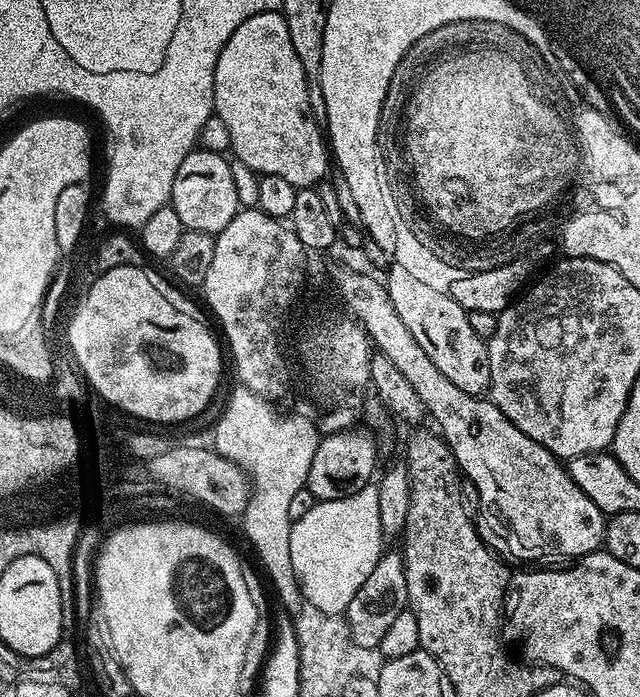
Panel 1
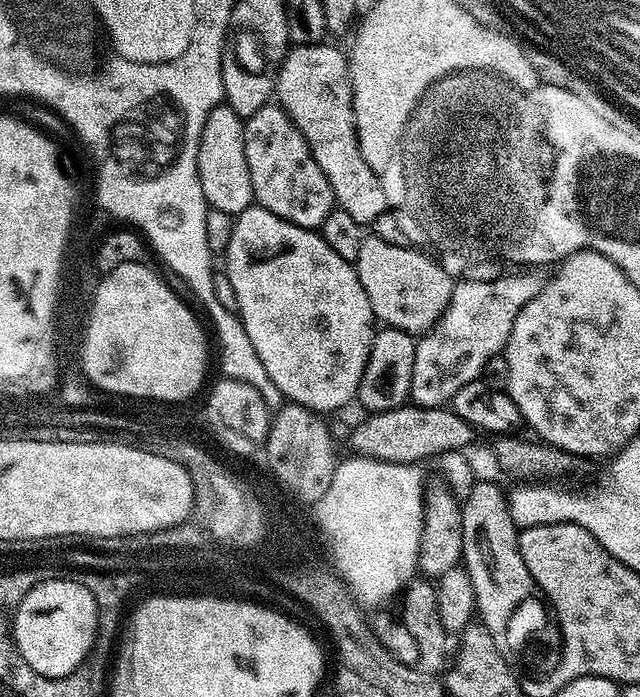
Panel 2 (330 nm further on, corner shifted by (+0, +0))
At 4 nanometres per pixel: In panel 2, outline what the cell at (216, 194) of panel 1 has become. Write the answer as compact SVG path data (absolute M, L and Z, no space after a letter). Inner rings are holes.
M221 102L206 118L198 142L198 178L202 182L202 194L209 208L217 208L233 218L253 207L254 197L250 186L250 166L246 166L244 145L244 120L234 114L226 102Z

